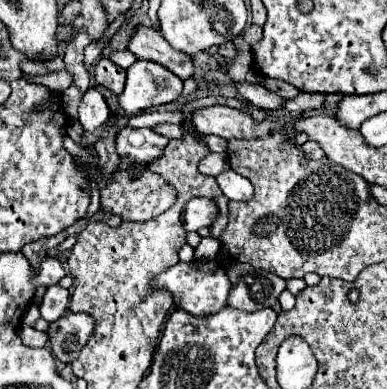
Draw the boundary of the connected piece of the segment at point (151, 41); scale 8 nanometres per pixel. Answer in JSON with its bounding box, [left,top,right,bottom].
[128,24,194,80]

